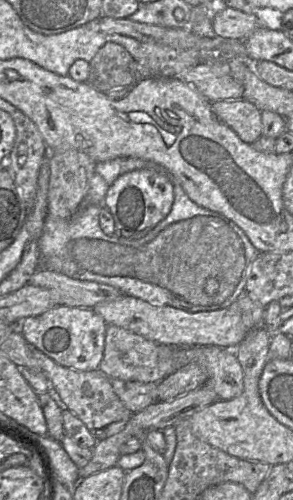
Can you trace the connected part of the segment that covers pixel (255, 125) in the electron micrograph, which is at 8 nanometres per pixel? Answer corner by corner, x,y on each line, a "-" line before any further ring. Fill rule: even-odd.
245,99
219,100
211,103
214,114
238,137
252,144
262,135
261,111

